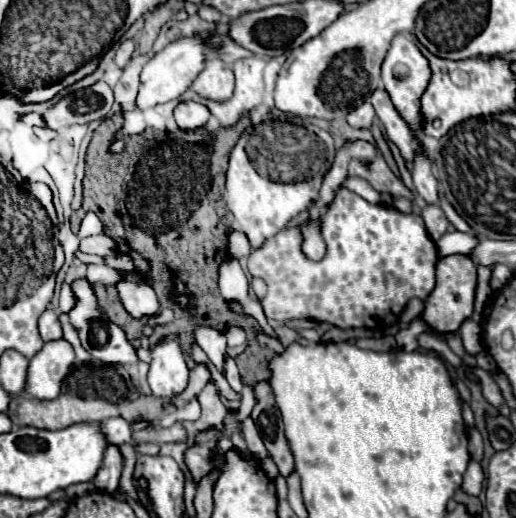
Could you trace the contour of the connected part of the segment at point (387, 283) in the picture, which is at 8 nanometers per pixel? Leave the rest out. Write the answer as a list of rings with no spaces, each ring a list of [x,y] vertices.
[[[341,188],[335,196],[335,202],[319,220],[321,236],[327,244],[327,252],[319,262],[309,260],[301,252],[299,224],[277,232],[273,238],[267,240],[267,244],[263,244],[263,248],[249,254],[251,276],[259,276],[267,282],[267,294],[261,300],[267,318],[281,322],[293,318],[309,318],[315,322],[329,322],[339,328],[387,328],[395,324],[411,298],[427,300],[427,296],[435,288],[437,248],[429,238],[421,216],[403,214],[397,208],[369,204],[355,192]]]

